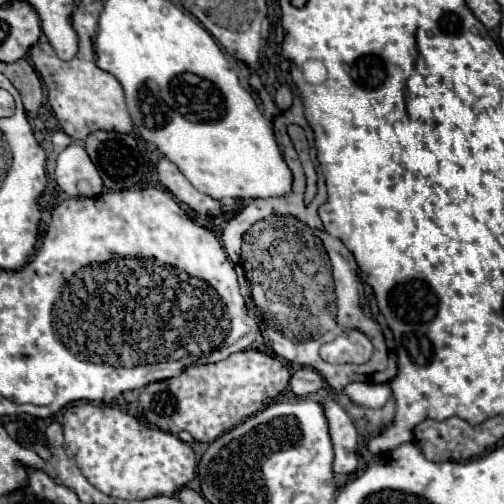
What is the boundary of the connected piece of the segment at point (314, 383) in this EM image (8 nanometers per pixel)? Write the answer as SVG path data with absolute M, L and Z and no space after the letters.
M297 369L293 375L291 375L291 391L299 397L307 397L311 393L315 393L315 389L321 389L323 385L323 377L315 371L315 369Z

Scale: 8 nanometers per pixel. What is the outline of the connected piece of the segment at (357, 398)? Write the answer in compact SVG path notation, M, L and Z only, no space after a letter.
M349 383L343 391L351 403L359 407L373 407L381 409L389 397L391 397L391 387L389 385L377 385L377 383Z

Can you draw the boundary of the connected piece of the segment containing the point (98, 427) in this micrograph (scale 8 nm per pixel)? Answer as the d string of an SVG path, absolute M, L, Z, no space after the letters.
M81 403L67 407L63 415L63 433L65 433L65 453L69 455L69 459L79 467L79 471L87 477L87 481L93 487L111 497L119 499L149 499L157 495L175 497L181 487L193 481L197 471L197 457L191 445L157 427L151 429L141 421L137 421L135 417L107 405Z

